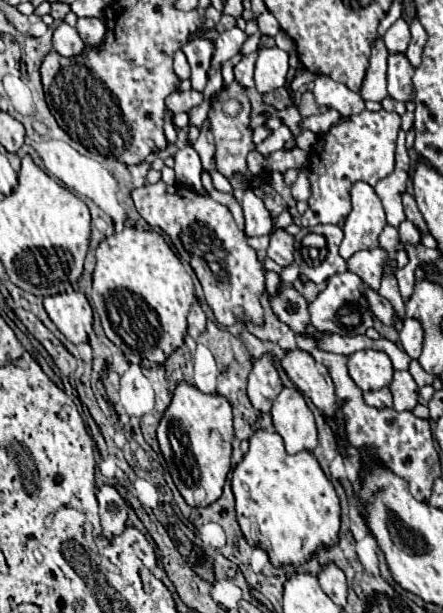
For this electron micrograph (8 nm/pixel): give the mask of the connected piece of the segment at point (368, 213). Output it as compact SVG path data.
M366 182L352 186L352 212L344 224L344 240L340 244L340 256L352 258L360 250L378 248L378 236L386 226L386 216L380 198Z

